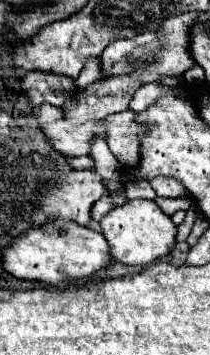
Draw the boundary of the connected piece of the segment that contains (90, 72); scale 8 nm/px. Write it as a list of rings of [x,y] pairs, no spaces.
[[[93,57],[89,63],[85,63],[85,69],[79,73],[79,77],[75,81],[79,87],[85,87],[99,79],[101,79],[101,61],[99,61],[99,57]]]

